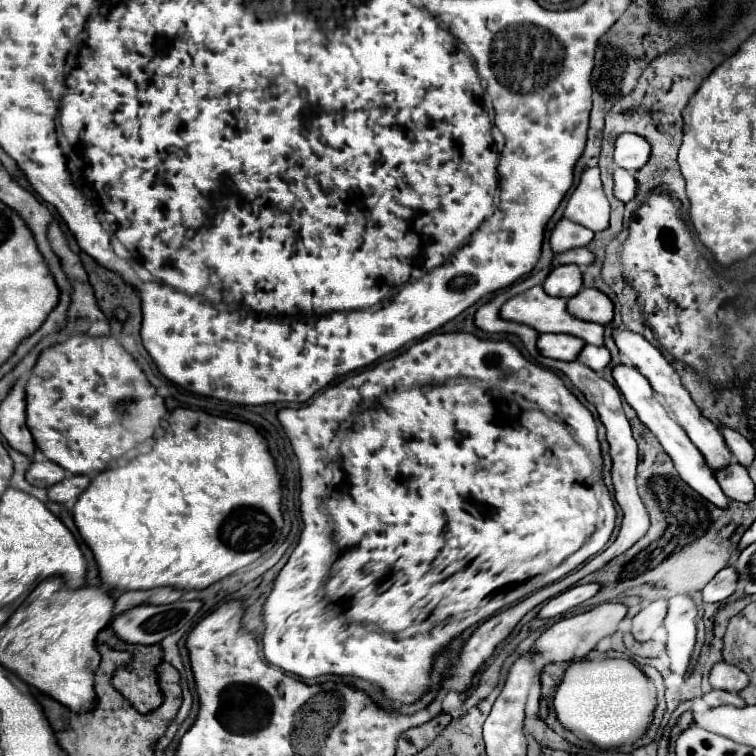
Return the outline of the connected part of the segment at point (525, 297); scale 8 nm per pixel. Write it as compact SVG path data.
M534 286L514 298L510 298L502 310L500 310L502 318L506 320L514 320L514 322L522 322L528 326L534 326L538 332L564 332L564 334L572 334L582 338L586 344L594 344L594 346L604 346L604 324L596 324L596 322L586 322L586 320L578 320L574 318L568 310L566 310L566 300L564 298L552 298L544 292L542 286Z

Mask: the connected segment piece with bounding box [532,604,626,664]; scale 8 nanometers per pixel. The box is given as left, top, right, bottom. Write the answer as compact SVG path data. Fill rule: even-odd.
M600 604L584 614L578 616L570 616L570 618L562 618L558 620L554 626L550 626L532 646L532 654L536 654L536 658L542 658L544 664L562 664L562 662L570 662L570 660L578 660L578 658L586 658L590 650L594 650L594 646L604 638L610 636L618 630L618 622L626 616L626 606L622 604Z

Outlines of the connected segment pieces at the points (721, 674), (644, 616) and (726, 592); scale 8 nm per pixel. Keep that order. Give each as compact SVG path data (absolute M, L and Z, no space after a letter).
M718 662L710 672L710 684L714 690L740 692L748 686L748 676L742 670L738 670L736 666L730 666L726 662Z
M656 600L648 604L644 610L640 610L632 618L632 636L638 642L646 642L652 638L654 630L660 626L660 622L666 616L666 600Z
M728 566L724 570L720 570L702 590L704 594L704 602L720 602L724 598L728 598L730 594L734 594L736 590L736 580L738 580L738 574L736 574L736 568L734 566Z

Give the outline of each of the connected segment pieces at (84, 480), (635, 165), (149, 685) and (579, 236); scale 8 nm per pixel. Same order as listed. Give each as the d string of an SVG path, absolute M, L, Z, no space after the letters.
M66 476L62 482L48 488L48 498L58 504L74 502L90 484L90 476Z
M620 134L614 148L614 162L628 172L638 172L650 160L650 144L636 134Z
M126 644L126 650L134 656L132 664L130 666L122 666L114 672L114 688L124 694L132 704L134 708L140 712L140 714L148 714L152 710L156 710L160 704L162 704L162 690L160 690L160 684L158 684L158 666L162 664L162 646L160 644L154 644L154 646L132 646L132 644Z
M562 218L550 234L550 244L552 244L554 254L562 254L566 250L588 246L592 242L592 238L594 238L592 230Z

